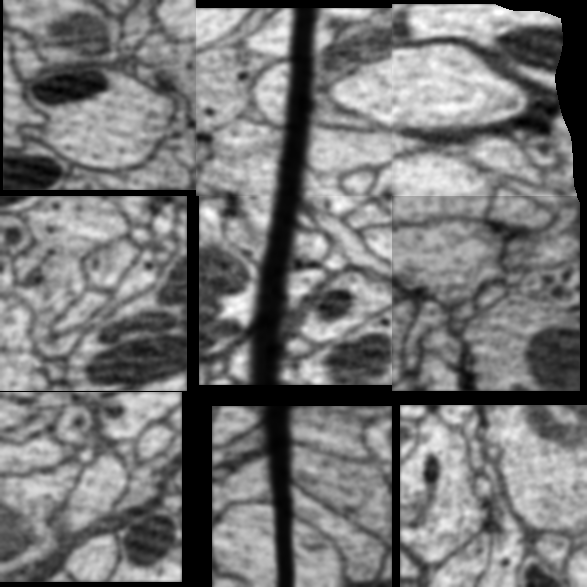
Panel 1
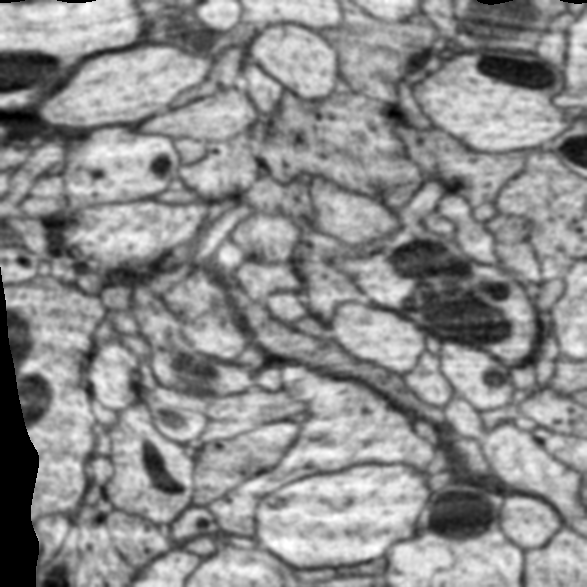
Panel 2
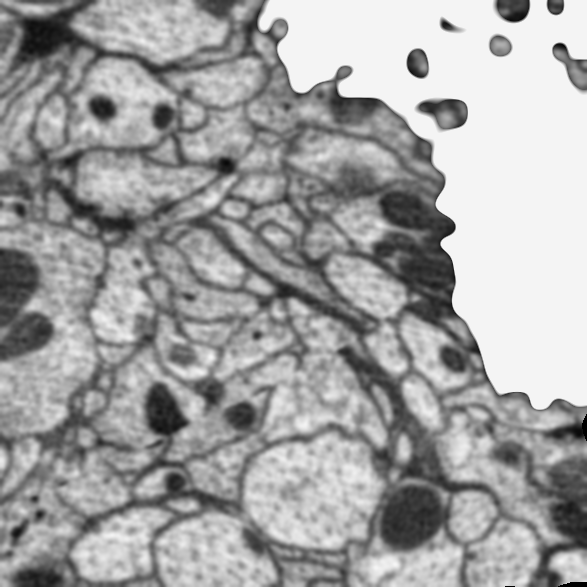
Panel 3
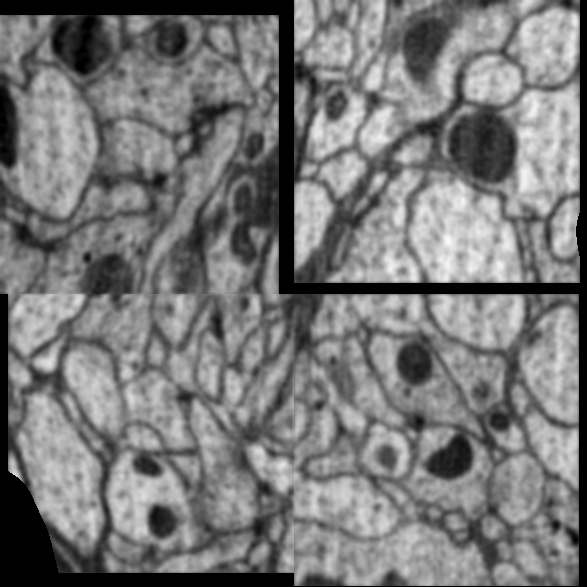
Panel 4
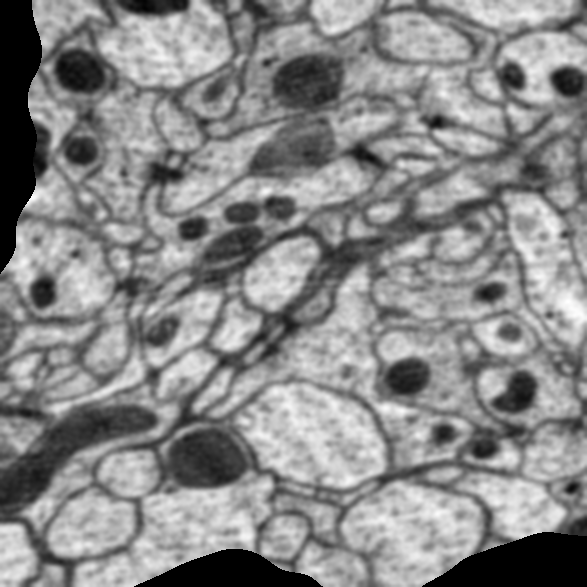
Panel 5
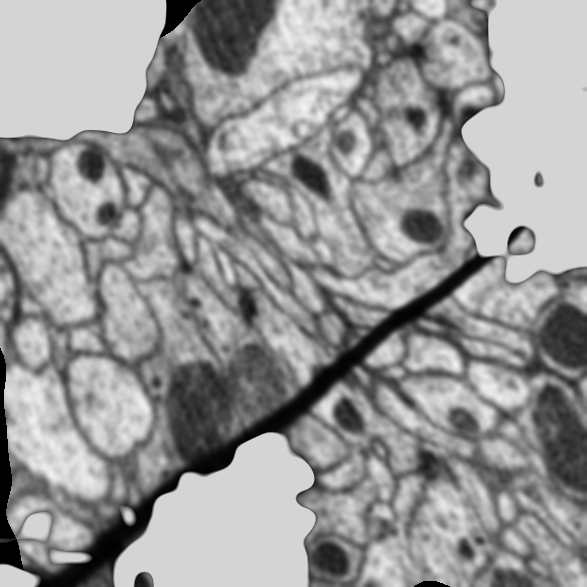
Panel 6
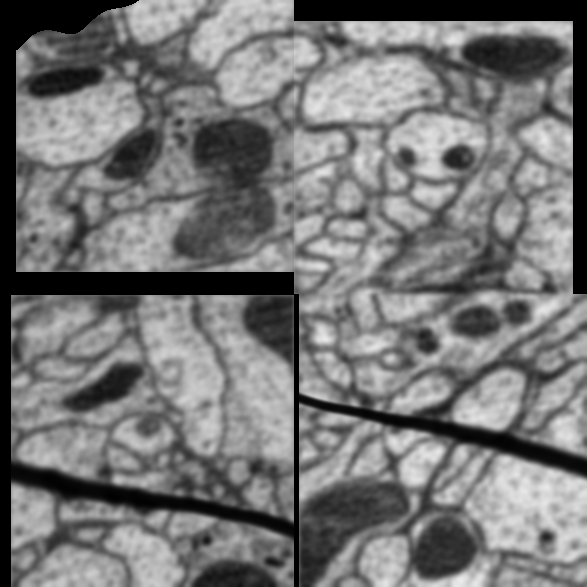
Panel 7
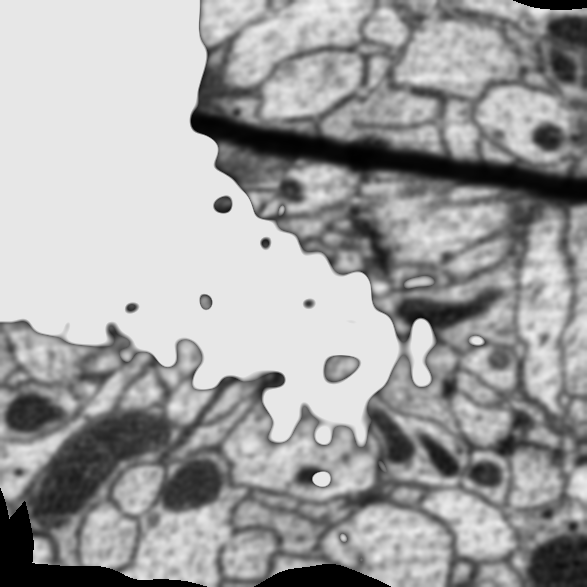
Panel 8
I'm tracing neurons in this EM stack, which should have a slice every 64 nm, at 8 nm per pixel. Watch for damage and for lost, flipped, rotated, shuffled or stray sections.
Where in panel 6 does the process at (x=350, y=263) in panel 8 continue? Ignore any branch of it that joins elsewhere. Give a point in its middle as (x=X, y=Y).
(x=359, y=314)

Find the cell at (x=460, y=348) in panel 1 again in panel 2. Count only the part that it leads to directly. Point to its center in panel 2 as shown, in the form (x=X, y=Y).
(x=140, y=349)

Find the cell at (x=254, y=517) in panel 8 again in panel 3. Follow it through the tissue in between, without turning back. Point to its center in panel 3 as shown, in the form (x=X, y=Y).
(x=294, y=576)

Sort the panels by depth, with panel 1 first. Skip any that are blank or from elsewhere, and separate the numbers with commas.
1, 2, 3, 4, 5, 6, 7, 8

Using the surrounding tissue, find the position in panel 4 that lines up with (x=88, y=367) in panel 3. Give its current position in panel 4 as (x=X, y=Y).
(x=422, y=534)

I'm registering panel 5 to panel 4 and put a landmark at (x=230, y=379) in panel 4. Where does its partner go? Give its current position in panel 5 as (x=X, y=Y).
(x=415, y=166)

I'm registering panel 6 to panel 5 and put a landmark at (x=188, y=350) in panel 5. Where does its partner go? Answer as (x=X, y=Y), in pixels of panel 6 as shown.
(x=466, y=386)

